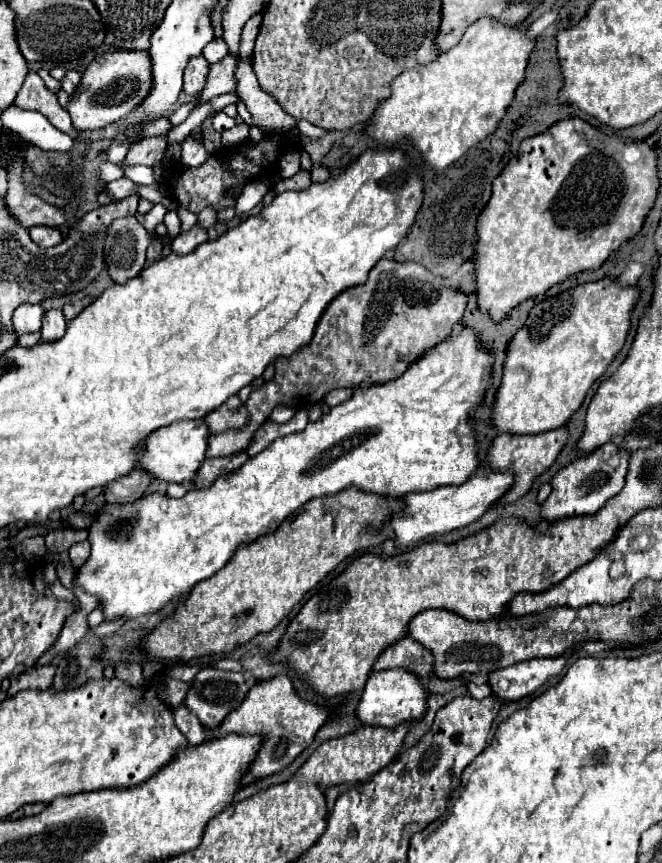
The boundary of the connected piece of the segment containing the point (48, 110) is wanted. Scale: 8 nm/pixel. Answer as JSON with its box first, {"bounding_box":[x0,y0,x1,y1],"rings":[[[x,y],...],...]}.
{"bounding_box":[14,72,78,138],"rings":[[[30,72],[26,76],[26,82],[24,86],[20,88],[16,100],[14,100],[16,106],[20,108],[26,108],[26,110],[38,110],[40,114],[44,114],[58,130],[70,134],[72,138],[78,136],[78,132],[72,128],[70,124],[70,116],[68,112],[58,104],[54,92],[50,92],[42,78],[36,74],[36,72]]]}

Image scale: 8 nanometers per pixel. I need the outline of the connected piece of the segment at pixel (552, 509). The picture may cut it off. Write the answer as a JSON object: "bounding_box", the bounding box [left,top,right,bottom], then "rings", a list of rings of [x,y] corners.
{"bounding_box":[540,444,628,524],"rings":[[[604,444],[590,456],[570,462],[552,478],[550,482],[552,492],[544,500],[544,504],[540,504],[540,516],[552,524],[556,520],[570,516],[596,514],[608,502],[608,498],[616,496],[624,488],[626,470],[628,470],[628,454],[620,454],[614,444]]]}

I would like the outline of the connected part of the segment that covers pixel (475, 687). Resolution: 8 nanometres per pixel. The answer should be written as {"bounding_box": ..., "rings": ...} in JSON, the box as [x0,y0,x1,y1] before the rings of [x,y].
{"bounding_box":[468,682,492,698],"rings":[[[470,682],[470,684],[468,684],[468,692],[470,692],[470,696],[474,696],[474,698],[486,698],[486,696],[490,696],[490,694],[492,694],[492,690],[490,690],[490,684],[488,684],[488,682],[484,682],[484,684]]]}

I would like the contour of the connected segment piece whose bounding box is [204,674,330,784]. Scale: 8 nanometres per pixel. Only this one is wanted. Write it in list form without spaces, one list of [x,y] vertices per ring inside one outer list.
[[[280,674],[268,682],[258,682],[252,686],[244,702],[232,710],[222,724],[216,728],[204,728],[208,732],[208,738],[222,738],[228,734],[250,734],[250,736],[260,736],[262,746],[248,766],[248,772],[244,776],[246,782],[256,782],[266,776],[282,772],[286,766],[294,762],[294,758],[312,744],[314,734],[318,728],[330,718],[330,714],[324,708],[318,708],[316,704],[308,700],[300,700],[294,692],[294,686],[286,674]]]

